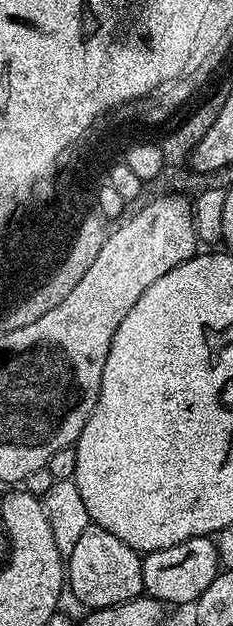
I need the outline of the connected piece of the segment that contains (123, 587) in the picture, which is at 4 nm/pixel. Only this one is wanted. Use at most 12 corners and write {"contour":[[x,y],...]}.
{"contour":[[94,525],[65,579],[87,609],[144,594],[140,552]]}

